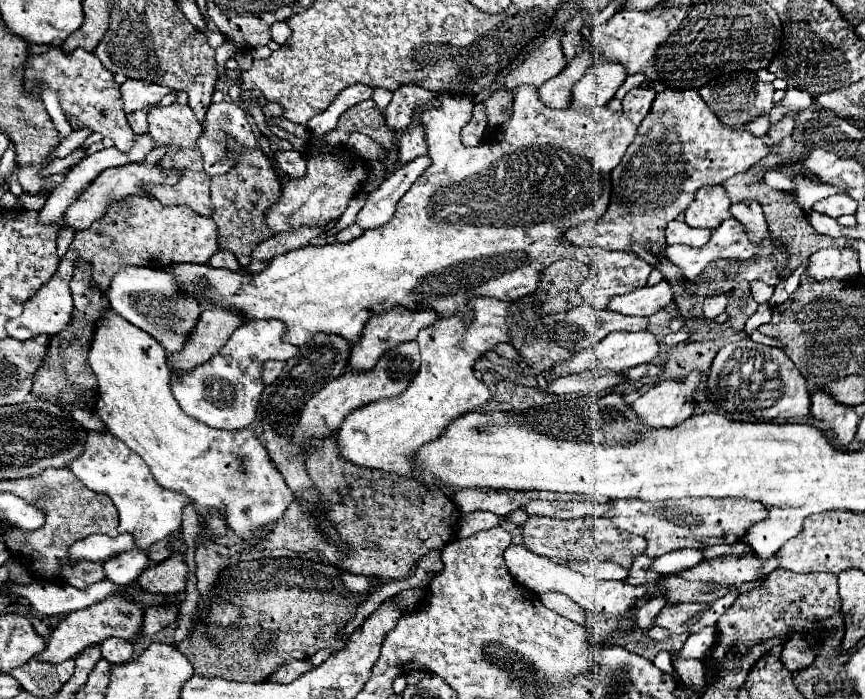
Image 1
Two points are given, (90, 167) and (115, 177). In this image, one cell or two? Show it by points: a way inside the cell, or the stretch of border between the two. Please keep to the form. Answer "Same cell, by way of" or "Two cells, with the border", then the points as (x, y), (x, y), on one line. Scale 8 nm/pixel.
Two cells, with the border (62, 226), (69, 207), (77, 203), (78, 198), (102, 172), (105, 172), (108, 168), (144, 161)

